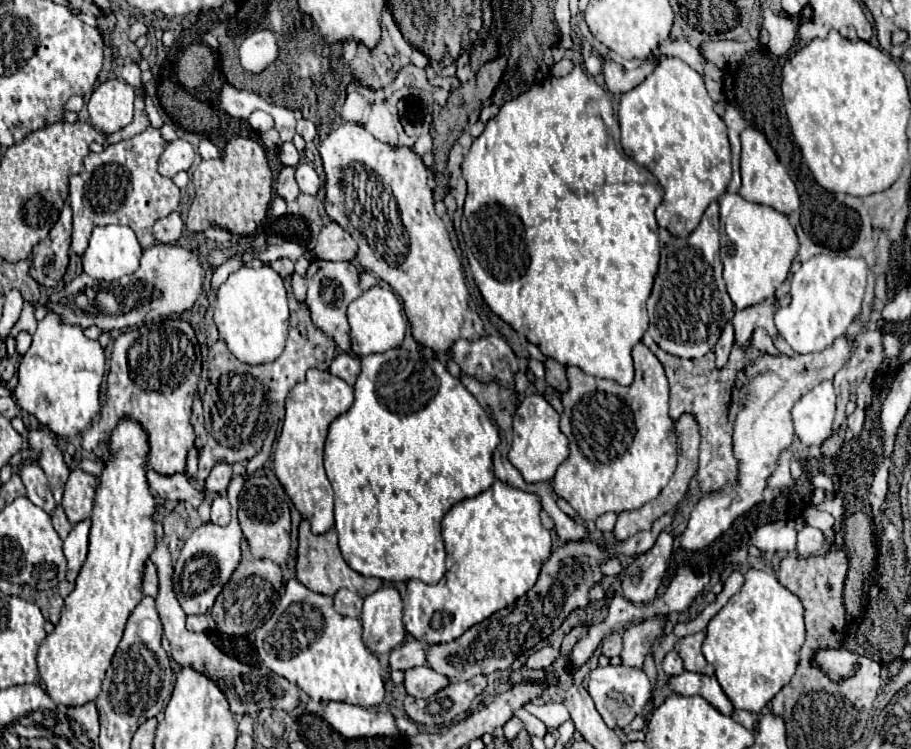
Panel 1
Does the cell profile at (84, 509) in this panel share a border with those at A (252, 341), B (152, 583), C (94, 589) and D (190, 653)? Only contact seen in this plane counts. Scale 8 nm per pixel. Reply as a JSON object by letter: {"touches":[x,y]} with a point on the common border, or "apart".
{"A":"apart","B":"apart","C":{"touches":[94,497]},"D":"apart"}

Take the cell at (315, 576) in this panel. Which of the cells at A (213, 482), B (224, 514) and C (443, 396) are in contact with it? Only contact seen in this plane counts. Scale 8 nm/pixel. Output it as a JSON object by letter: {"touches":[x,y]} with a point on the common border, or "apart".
{"A":"apart","B":"apart","C":{"touches":[349,564]}}

